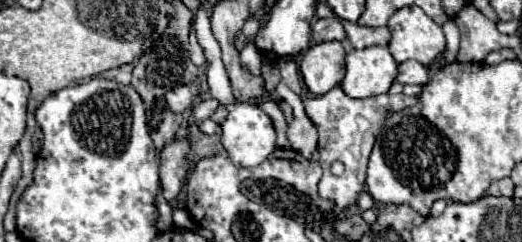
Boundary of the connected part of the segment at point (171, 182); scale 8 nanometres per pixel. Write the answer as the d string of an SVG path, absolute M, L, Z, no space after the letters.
M186 139L170 141L160 153L160 157L162 157L160 183L162 183L162 195L168 203L172 203L178 197L178 193L182 191L182 181L190 169L190 165L186 161L186 153L188 153Z

